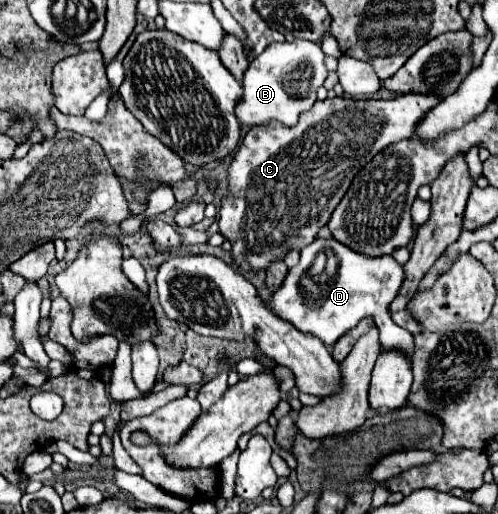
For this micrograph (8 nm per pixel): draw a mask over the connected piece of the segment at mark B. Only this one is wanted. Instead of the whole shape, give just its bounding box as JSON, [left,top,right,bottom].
[237,40,327,126]

